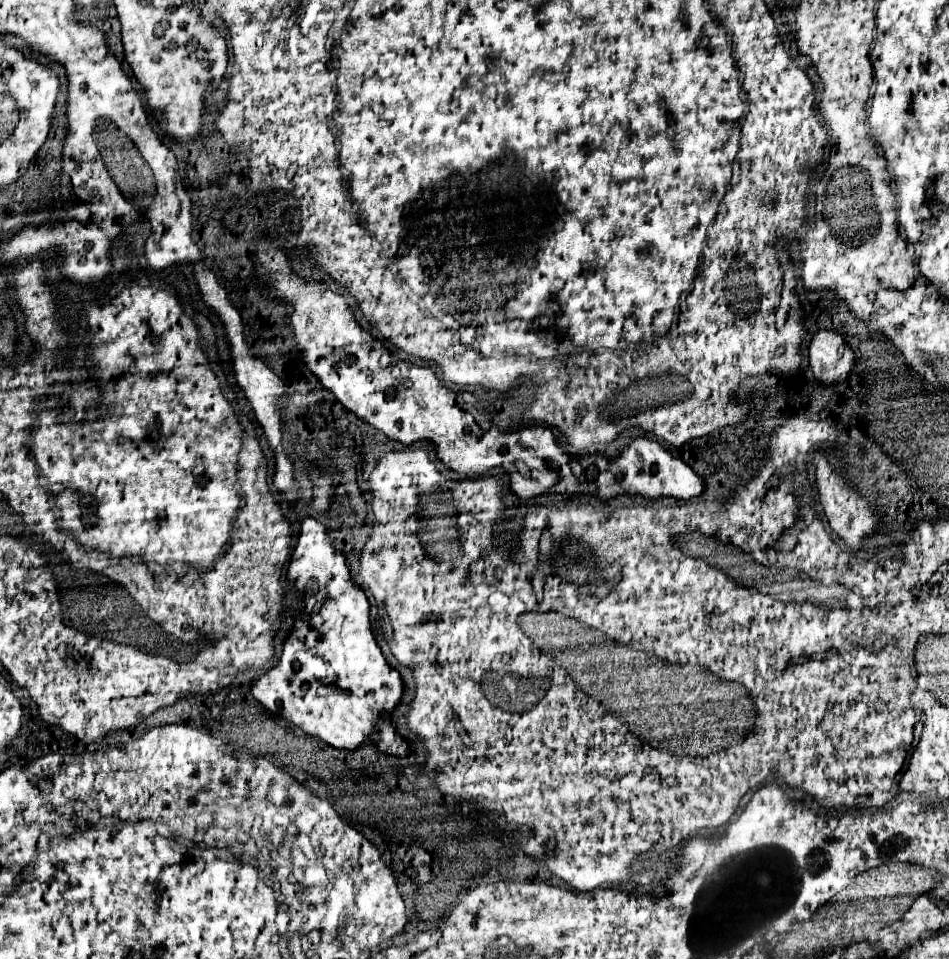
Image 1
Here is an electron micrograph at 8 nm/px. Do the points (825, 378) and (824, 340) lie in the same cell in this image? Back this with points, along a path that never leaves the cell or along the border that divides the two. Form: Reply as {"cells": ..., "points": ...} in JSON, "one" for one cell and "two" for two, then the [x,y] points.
{"cells":"one","points":[[830,359]]}

